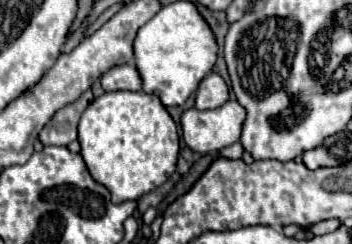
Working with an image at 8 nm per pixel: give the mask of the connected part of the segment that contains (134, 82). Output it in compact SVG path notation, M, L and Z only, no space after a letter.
M123 64L123 66L113 66L101 76L101 88L105 92L113 90L141 90L141 80L139 72L133 64Z

